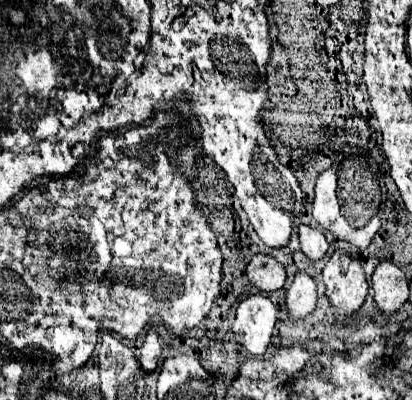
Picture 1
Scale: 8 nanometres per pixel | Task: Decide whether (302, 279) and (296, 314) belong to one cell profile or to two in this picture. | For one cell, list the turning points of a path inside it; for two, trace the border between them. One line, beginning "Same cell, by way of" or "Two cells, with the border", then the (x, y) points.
Same cell, by way of (300, 308)

